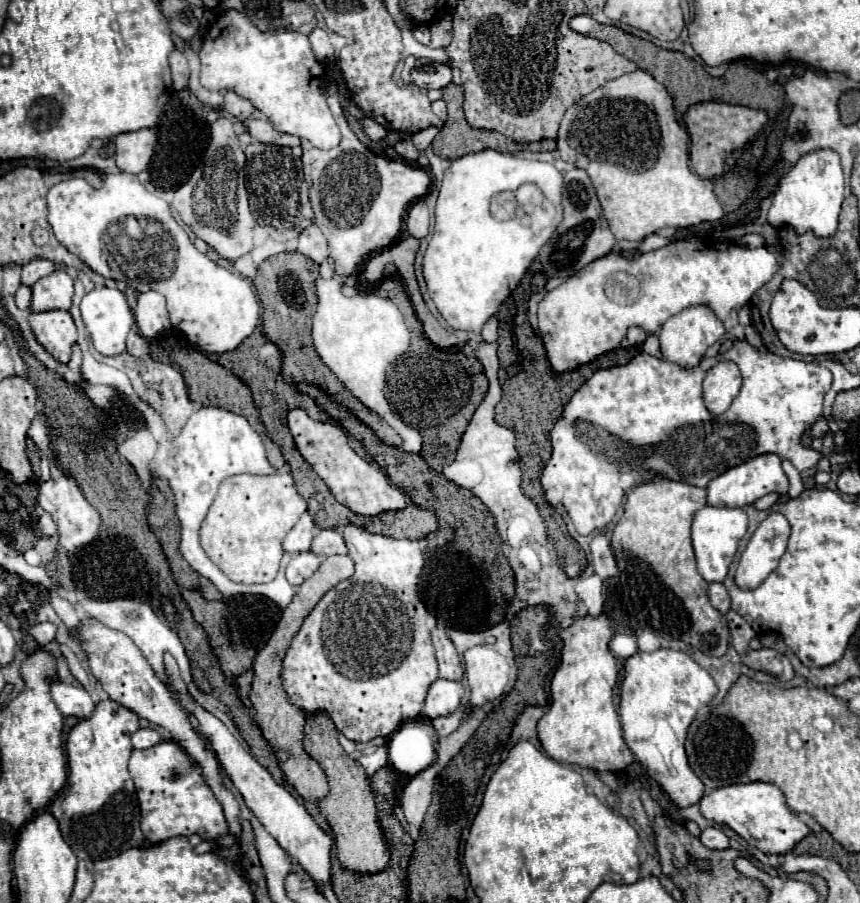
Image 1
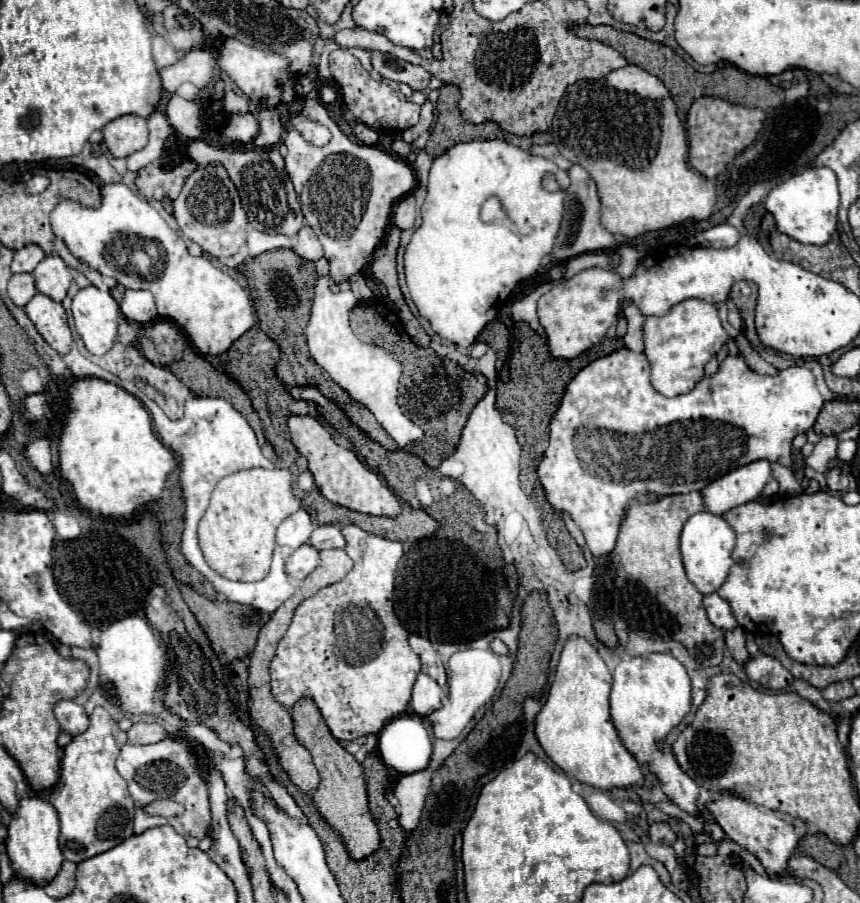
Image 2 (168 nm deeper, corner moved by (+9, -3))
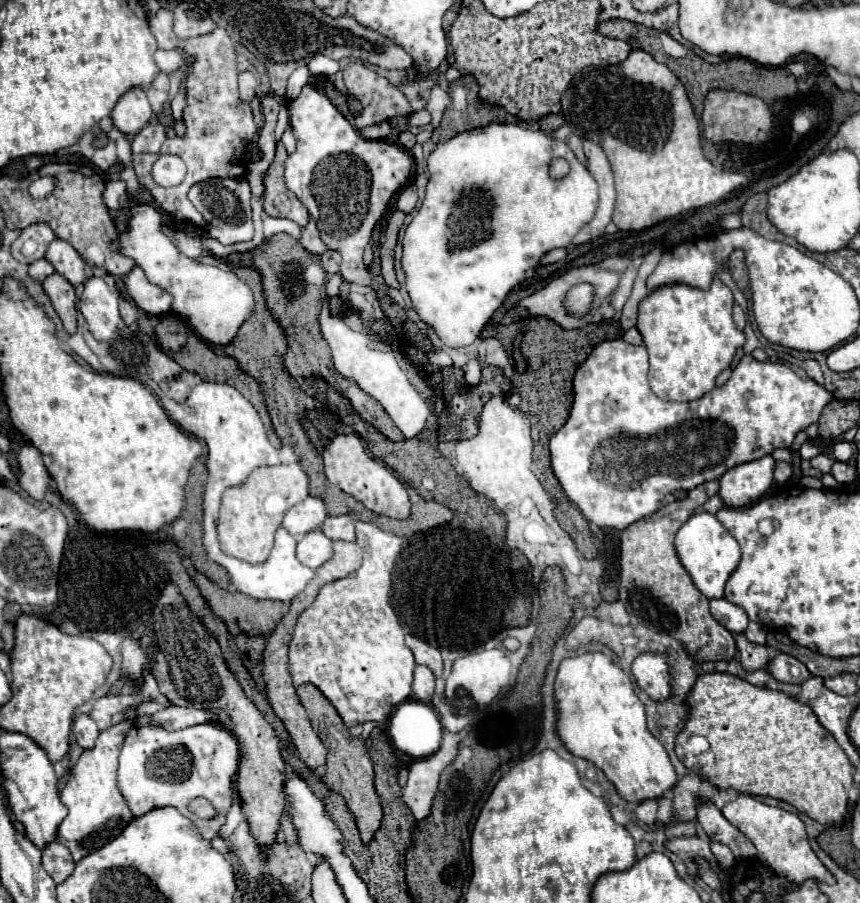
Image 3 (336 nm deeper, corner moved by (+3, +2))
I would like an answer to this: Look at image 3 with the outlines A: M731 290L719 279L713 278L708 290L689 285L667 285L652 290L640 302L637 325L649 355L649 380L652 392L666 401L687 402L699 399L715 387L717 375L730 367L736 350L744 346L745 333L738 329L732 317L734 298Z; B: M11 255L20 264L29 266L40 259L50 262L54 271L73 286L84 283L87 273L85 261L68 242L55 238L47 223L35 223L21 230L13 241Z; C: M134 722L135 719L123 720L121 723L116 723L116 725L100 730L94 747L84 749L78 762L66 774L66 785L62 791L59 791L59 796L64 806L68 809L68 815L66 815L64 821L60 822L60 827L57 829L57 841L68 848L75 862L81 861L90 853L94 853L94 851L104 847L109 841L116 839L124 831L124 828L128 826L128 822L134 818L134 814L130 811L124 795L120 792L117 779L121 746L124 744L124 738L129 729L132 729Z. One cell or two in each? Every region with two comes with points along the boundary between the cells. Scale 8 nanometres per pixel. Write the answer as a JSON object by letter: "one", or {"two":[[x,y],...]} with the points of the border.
{"A":"one","B":{"two":[[54,237],[47,246],[43,254],[44,257]]},"C":"one"}

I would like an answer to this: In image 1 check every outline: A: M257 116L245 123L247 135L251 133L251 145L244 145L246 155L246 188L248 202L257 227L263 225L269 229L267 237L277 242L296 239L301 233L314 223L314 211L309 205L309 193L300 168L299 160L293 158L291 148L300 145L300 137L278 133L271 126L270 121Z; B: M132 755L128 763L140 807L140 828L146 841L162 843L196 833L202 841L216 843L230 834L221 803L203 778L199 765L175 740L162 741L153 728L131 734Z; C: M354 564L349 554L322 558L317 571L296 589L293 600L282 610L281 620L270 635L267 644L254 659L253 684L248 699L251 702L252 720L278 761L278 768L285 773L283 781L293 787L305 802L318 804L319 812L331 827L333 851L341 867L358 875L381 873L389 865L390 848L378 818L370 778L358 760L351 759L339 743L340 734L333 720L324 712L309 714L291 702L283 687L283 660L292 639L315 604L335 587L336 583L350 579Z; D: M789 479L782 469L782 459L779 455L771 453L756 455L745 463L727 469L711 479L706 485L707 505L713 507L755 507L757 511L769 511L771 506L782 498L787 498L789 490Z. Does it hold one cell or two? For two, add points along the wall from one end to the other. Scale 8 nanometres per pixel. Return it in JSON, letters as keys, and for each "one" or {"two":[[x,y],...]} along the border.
{"A":{"two":[[251,141],[272,143],[290,148]]},"B":{"two":[[162,741],[146,749],[134,750]]},"C":{"two":[[310,714],[303,727],[302,746],[324,772],[329,788],[318,803]]},"D":{"two":[[782,497],[776,492],[771,492],[761,496],[751,505]]}}

